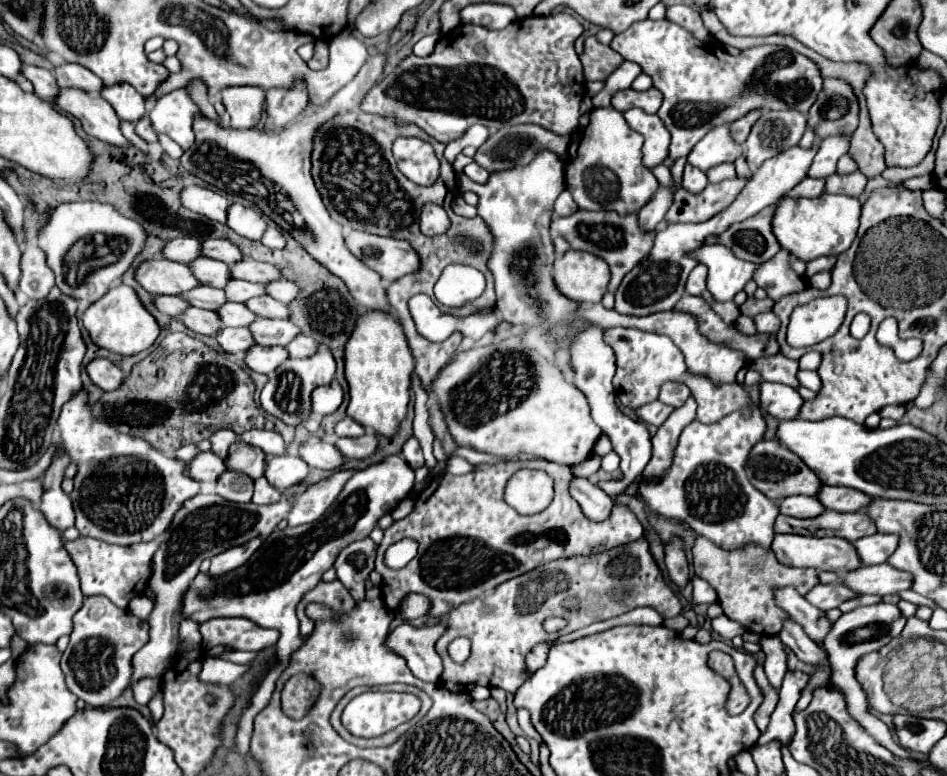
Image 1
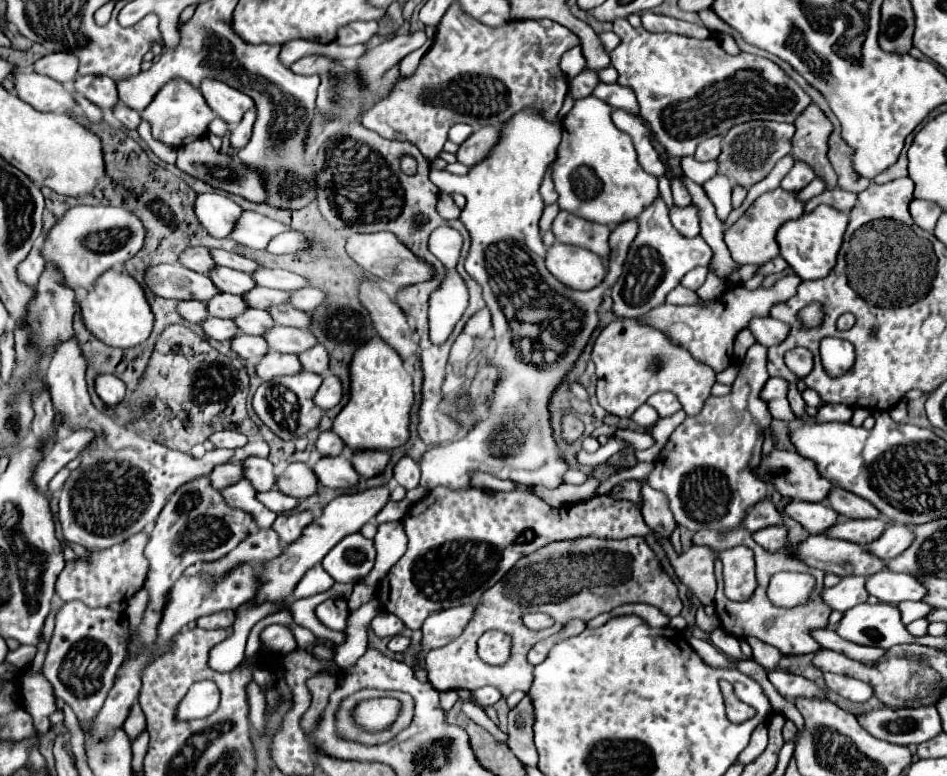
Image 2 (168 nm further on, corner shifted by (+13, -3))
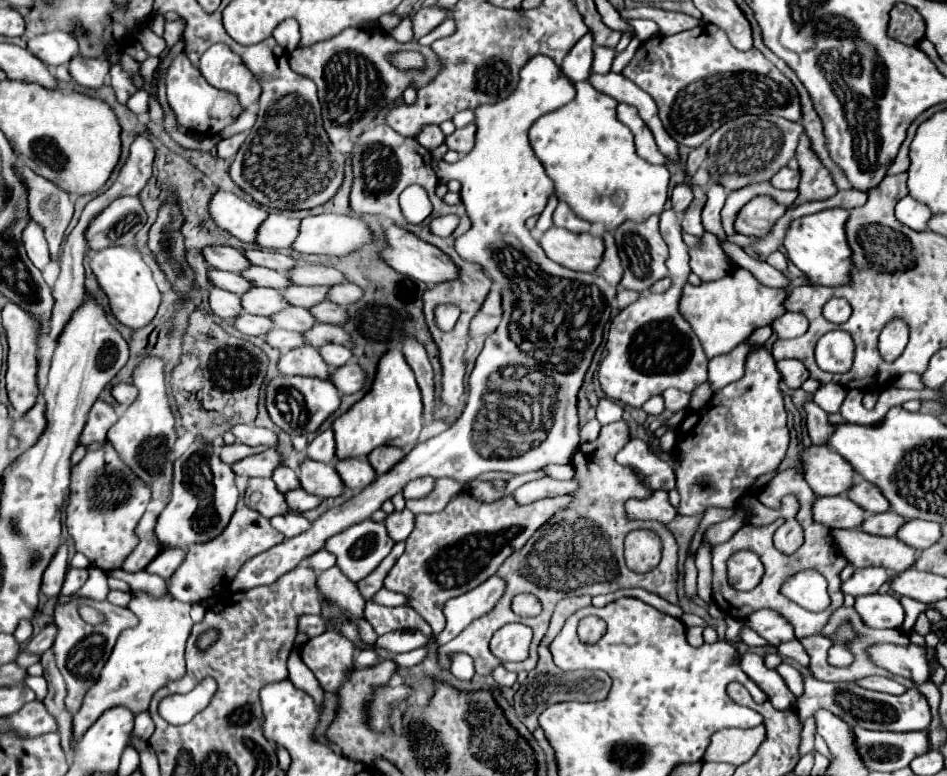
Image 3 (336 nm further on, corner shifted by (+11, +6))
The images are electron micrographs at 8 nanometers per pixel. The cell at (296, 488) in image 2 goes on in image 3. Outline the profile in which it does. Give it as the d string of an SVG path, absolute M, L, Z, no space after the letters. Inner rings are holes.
M307 458L299 468L299 476L303 490L321 498L337 498L345 490L345 484L333 464L321 464Z

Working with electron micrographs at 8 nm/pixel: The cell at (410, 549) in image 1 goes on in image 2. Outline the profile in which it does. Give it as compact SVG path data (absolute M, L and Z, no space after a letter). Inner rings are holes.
M383 523L377 527L375 547L377 547L377 561L371 573L361 581L365 585L377 585L391 565L395 565L407 550L408 538L401 527L401 523Z

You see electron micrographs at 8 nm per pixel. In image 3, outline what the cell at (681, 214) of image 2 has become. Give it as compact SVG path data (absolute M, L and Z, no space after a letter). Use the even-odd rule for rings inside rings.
M673 210L661 214L659 232L669 246L669 278L671 286L663 294L643 294L635 304L621 310L609 326L607 356L599 366L599 382L603 392L623 404L641 408L651 396L661 394L667 388L693 392L707 380L707 356L699 338L679 312L679 300L683 286L691 274L689 248L681 238L679 216Z

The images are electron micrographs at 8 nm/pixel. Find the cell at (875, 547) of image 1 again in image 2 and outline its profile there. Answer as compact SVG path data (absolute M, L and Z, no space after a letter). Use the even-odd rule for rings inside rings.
M891 523L883 531L883 535L879 539L871 541L869 545L865 545L865 549L883 561L889 561L889 559L897 557L899 553L903 553L903 549L907 549L907 545L911 545L911 529L907 529L907 525Z

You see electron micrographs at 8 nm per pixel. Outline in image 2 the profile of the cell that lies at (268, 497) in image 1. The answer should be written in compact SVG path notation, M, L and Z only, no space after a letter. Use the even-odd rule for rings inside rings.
M271 489L271 491L265 491L265 493L257 493L257 501L261 501L265 507L269 507L275 513L291 511L299 503L299 499L289 497L289 495L283 495L279 489Z

